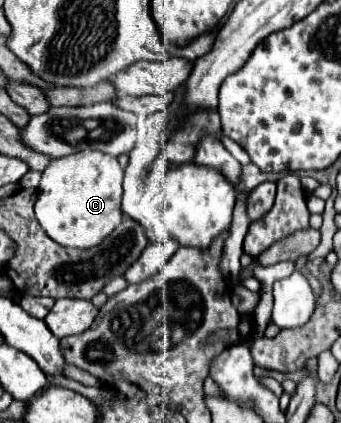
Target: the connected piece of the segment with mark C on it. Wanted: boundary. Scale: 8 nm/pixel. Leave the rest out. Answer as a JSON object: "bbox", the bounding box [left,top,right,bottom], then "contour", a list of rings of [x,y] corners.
{"bbox":[35,151,123,249],"contour":[[[79,151],[63,159],[55,159],[43,171],[39,195],[35,201],[35,217],[43,231],[63,247],[91,249],[101,245],[123,221],[123,169],[119,161],[101,151]]]}

